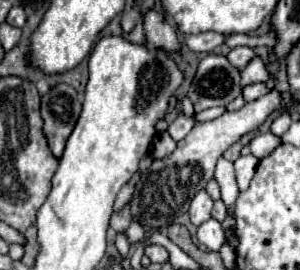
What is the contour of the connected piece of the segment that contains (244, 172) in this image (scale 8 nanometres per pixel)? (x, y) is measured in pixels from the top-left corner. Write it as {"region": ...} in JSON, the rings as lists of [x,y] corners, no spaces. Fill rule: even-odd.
{"region":[[[239,156],[233,164],[235,164],[235,172],[237,172],[237,182],[239,182],[239,188],[247,188],[253,174],[255,174],[255,168],[257,168],[257,158],[255,156]]]}

